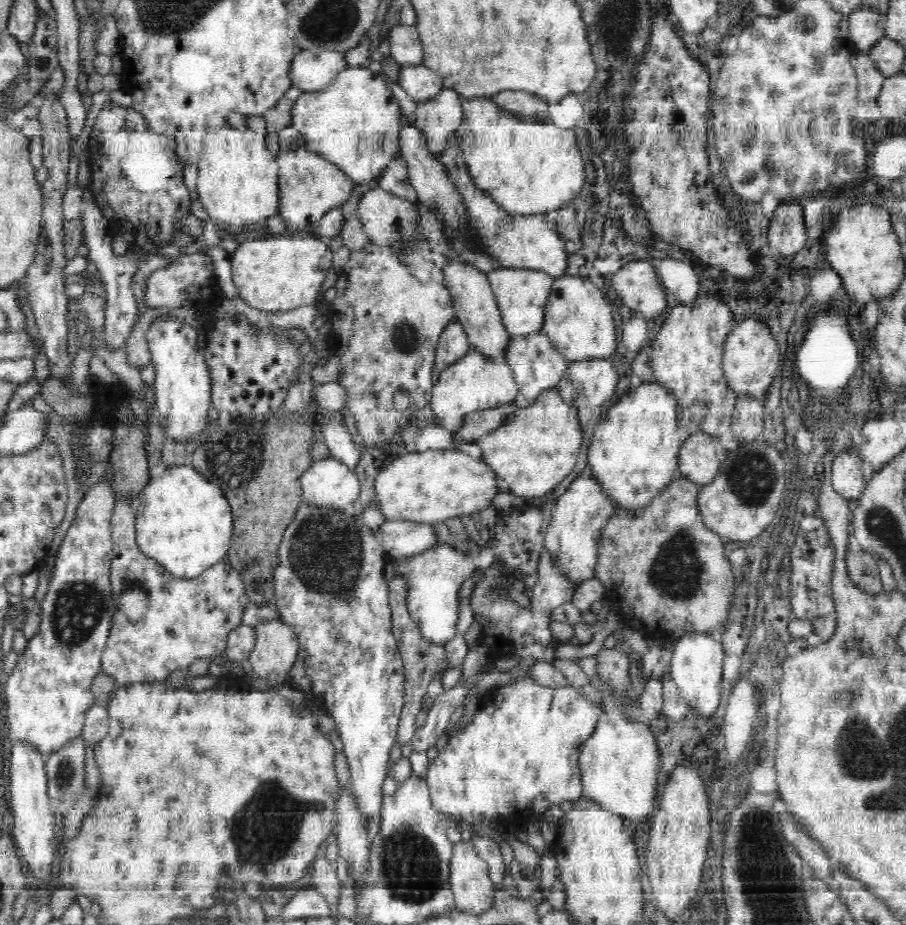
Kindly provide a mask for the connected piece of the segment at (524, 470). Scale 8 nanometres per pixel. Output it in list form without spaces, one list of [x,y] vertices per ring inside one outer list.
[[[548,388],[528,407],[517,410],[505,425],[482,436],[476,443],[483,451],[484,463],[497,479],[508,484],[512,494],[532,498],[554,490],[576,468],[582,433],[578,410],[568,405],[556,388]]]

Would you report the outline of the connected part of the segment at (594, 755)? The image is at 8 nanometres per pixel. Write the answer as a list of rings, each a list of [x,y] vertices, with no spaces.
[[[620,710],[604,712],[598,719],[594,732],[586,740],[579,756],[581,770],[581,783],[583,786],[581,796],[598,803],[604,810],[624,816],[630,820],[636,832],[648,832],[648,820],[656,810],[656,787],[662,784],[660,774],[660,751],[656,745],[656,736],[649,725],[642,722],[633,723]]]

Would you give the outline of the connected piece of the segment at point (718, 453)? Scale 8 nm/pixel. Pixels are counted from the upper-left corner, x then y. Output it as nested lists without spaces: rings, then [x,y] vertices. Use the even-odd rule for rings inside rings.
[[[698,432],[683,435],[683,441],[677,475],[700,486],[710,484],[718,476],[729,451],[722,446],[718,434]]]

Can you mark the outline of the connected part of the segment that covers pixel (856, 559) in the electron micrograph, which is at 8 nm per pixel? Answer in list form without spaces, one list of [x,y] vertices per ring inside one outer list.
[[[849,551],[846,556],[846,565],[850,580],[868,594],[884,593],[880,578],[878,559],[866,551],[854,553]]]

